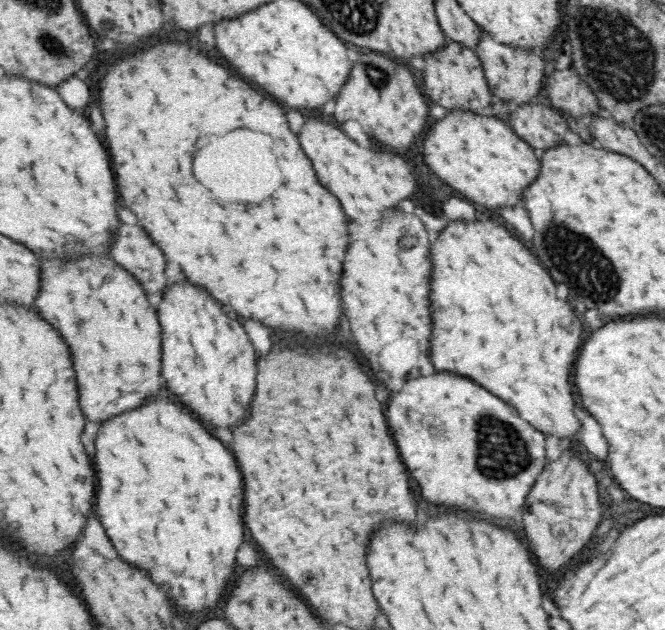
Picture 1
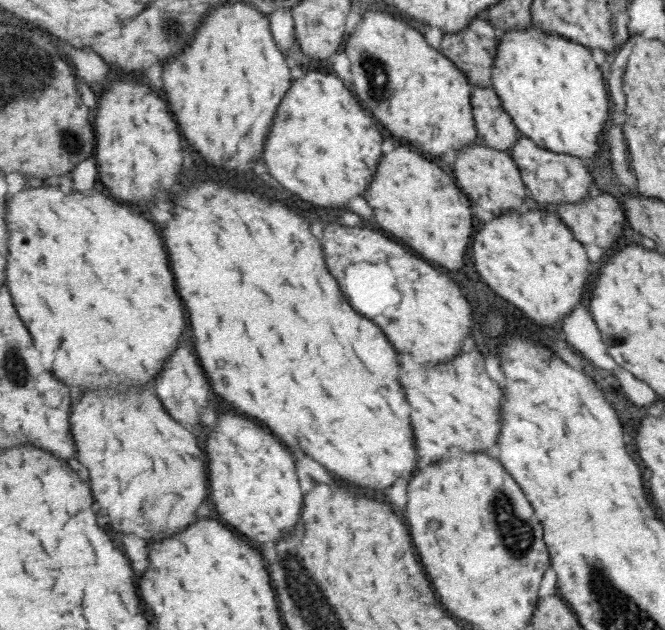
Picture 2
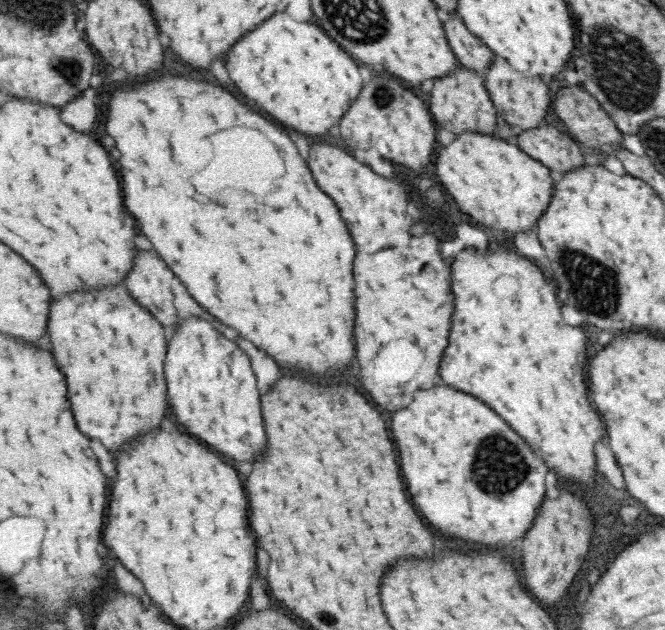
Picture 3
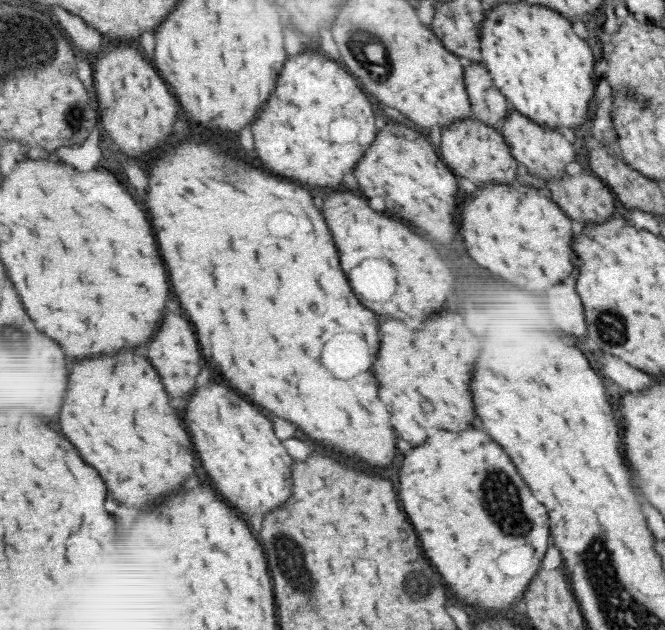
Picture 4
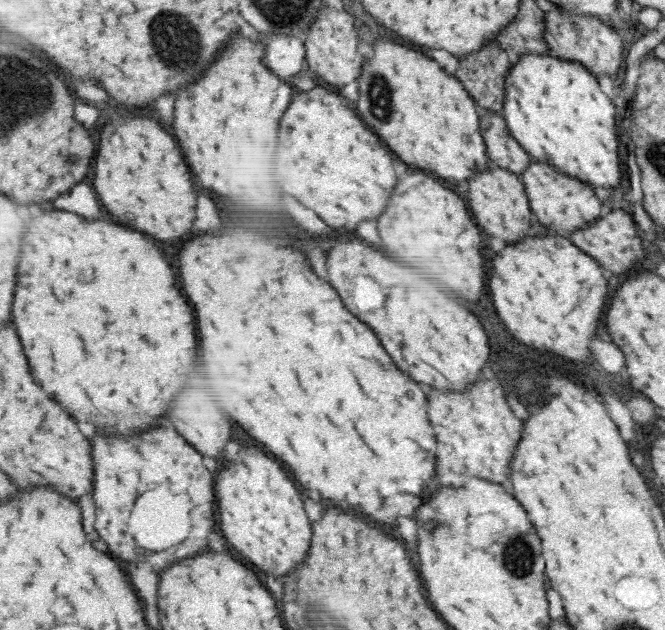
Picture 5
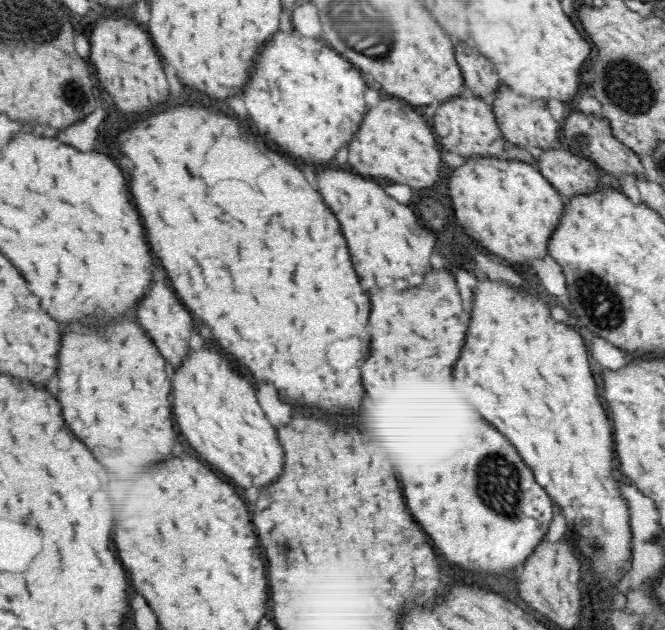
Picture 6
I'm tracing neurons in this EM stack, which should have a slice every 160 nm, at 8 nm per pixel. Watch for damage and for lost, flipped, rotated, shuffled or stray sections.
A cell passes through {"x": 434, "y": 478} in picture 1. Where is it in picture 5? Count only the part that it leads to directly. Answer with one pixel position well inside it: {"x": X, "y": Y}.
{"x": 493, "y": 593}

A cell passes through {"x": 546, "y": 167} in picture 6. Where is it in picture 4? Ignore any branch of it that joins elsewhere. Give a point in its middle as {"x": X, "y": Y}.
{"x": 587, "y": 198}

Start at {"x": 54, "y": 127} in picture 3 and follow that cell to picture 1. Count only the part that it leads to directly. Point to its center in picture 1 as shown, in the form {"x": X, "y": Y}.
{"x": 19, "y": 158}

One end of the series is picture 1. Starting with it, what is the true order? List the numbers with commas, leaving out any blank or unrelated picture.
1, 3, 6, 4, 2, 5

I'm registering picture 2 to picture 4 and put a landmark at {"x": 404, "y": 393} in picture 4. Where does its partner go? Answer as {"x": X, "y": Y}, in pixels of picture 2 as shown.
{"x": 404, "y": 393}

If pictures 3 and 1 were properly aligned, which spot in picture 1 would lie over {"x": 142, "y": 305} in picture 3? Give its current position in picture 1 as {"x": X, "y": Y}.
{"x": 142, "y": 305}

